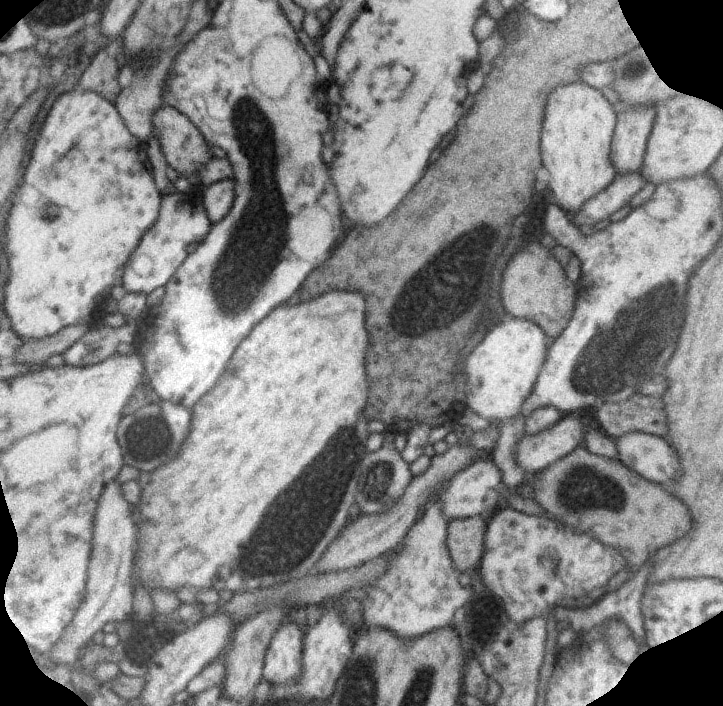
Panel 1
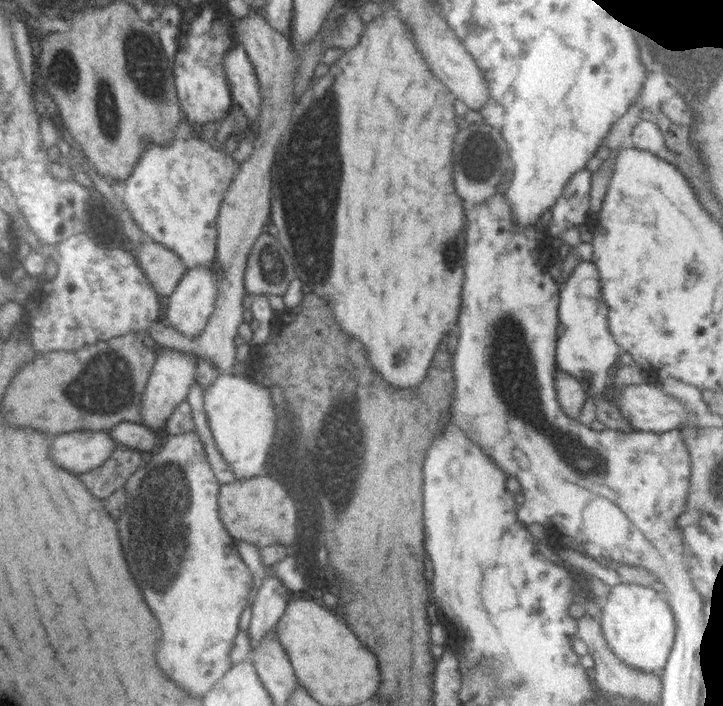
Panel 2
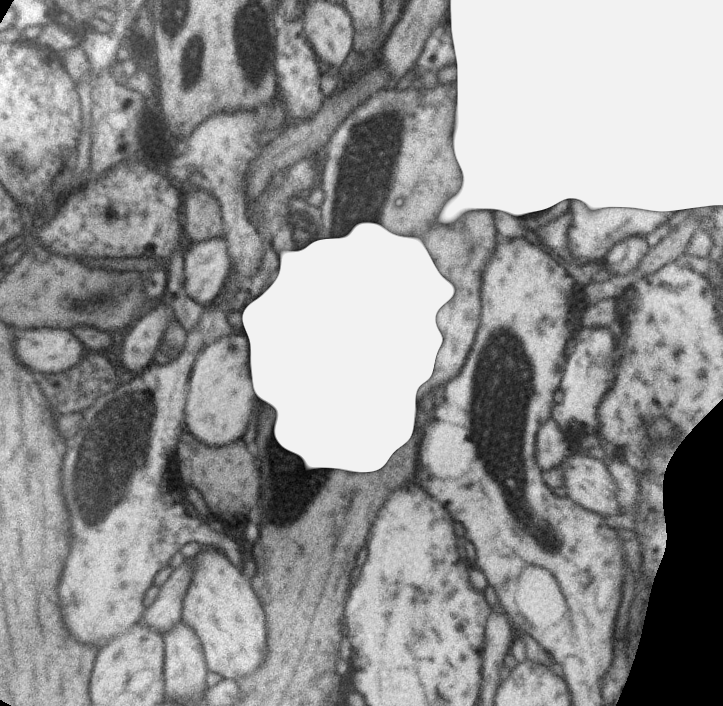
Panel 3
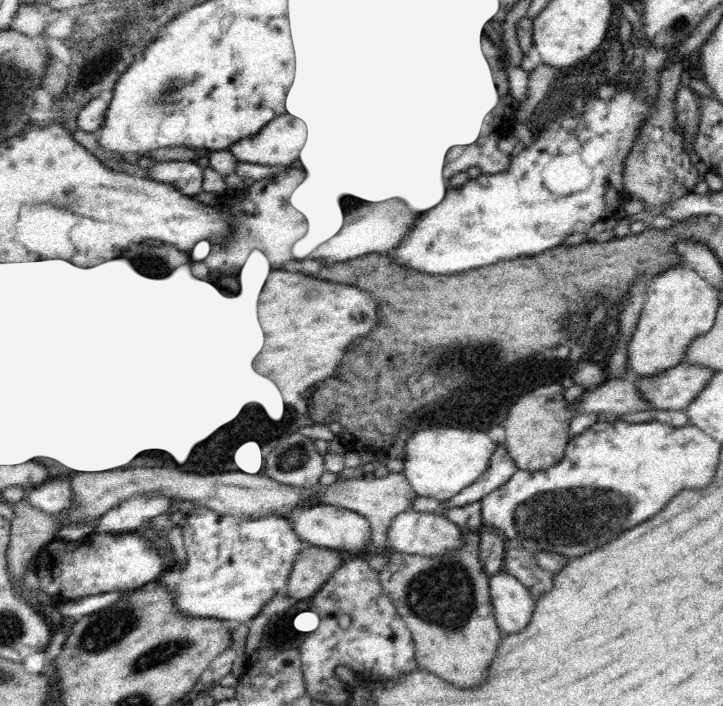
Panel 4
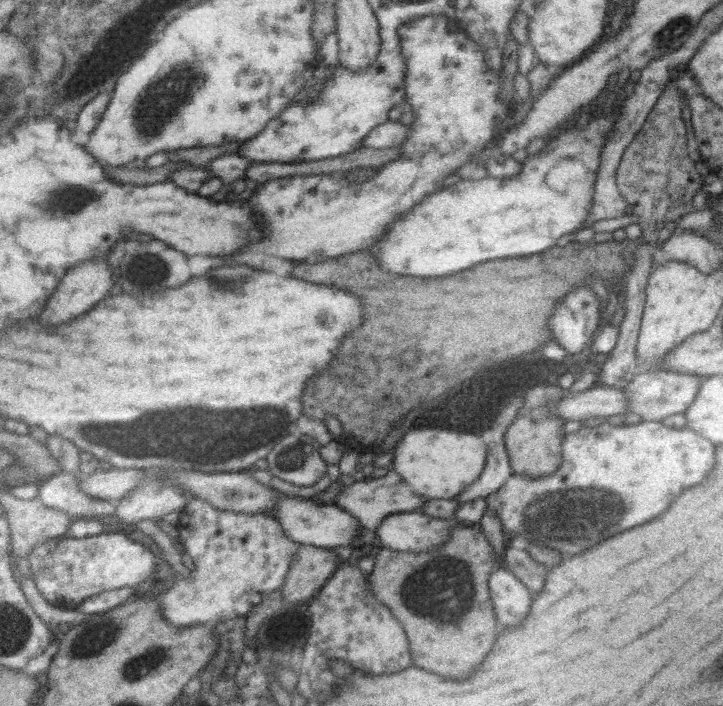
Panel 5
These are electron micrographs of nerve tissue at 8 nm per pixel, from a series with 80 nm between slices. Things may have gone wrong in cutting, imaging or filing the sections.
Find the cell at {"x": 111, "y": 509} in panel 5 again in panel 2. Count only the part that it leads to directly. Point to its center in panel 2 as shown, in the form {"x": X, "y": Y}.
{"x": 278, "y": 14}

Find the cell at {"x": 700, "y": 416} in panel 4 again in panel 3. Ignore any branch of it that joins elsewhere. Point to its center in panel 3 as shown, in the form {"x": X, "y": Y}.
{"x": 126, "y": 683}

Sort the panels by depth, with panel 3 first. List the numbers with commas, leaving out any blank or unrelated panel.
3, 1, 2, 4, 5

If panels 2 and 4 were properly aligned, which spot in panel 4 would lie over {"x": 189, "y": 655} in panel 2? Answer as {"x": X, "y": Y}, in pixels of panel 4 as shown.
{"x": 691, "y": 464}

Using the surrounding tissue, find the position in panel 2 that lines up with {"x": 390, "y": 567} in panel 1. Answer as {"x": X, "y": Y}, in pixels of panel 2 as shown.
{"x": 207, "y": 203}

